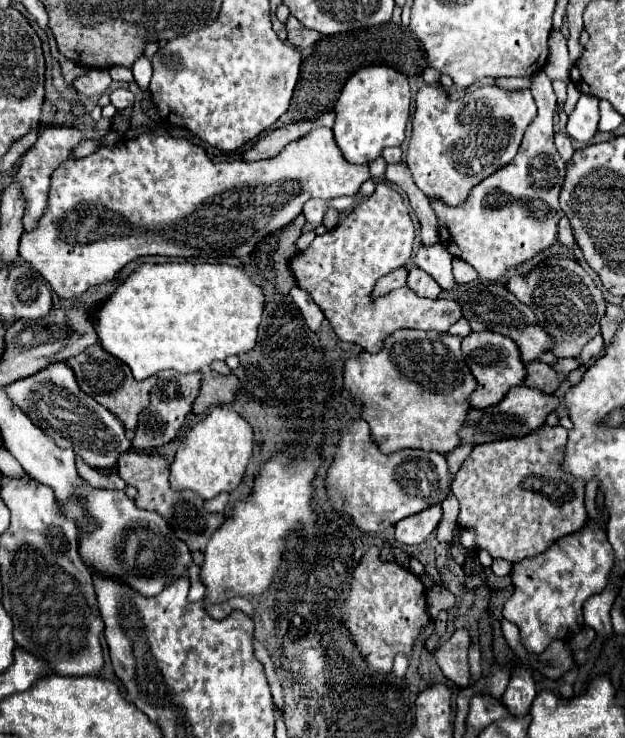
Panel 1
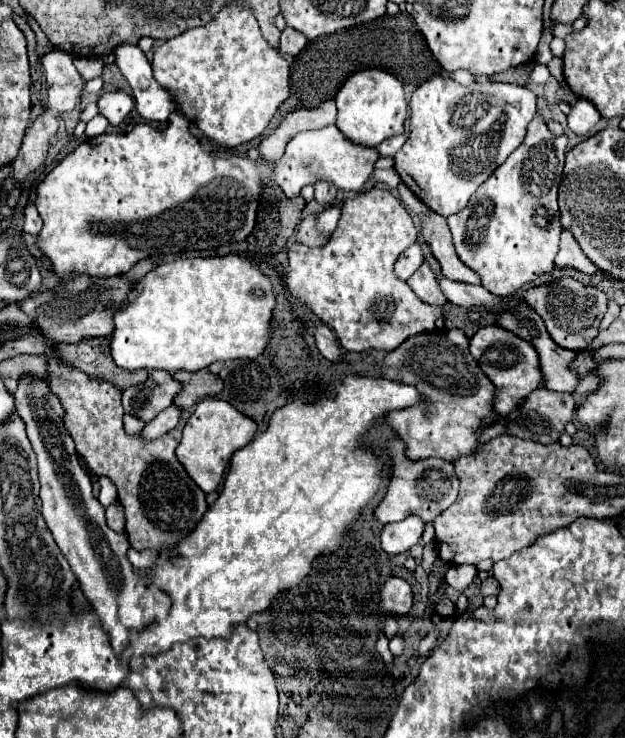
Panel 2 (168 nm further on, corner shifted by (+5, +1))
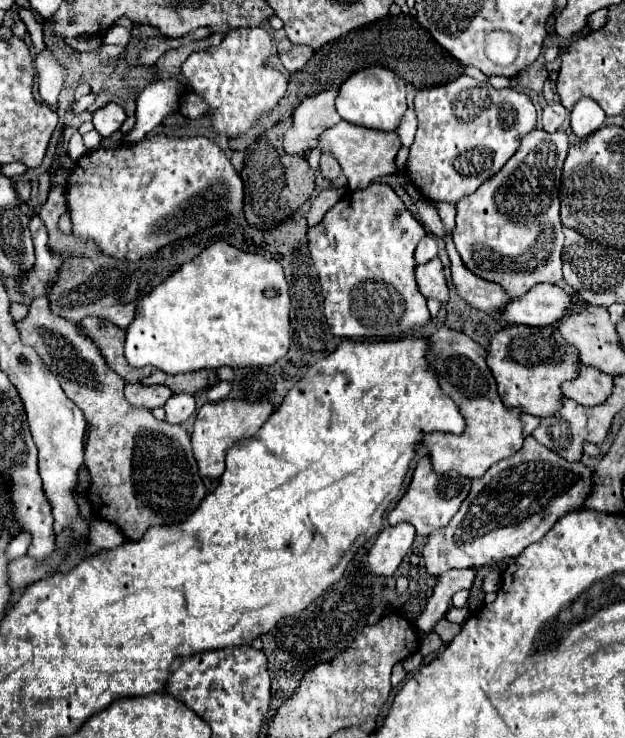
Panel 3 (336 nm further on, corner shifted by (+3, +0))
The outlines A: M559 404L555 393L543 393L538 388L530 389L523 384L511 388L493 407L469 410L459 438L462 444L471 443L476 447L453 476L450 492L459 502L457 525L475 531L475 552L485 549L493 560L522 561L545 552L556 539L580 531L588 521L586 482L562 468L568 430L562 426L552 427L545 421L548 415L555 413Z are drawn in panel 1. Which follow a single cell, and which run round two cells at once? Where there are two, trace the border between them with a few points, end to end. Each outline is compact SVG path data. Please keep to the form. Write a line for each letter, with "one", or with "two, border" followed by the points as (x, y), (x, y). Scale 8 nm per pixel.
A: two, border (546, 424), (523, 436), (482, 442), (476, 446)

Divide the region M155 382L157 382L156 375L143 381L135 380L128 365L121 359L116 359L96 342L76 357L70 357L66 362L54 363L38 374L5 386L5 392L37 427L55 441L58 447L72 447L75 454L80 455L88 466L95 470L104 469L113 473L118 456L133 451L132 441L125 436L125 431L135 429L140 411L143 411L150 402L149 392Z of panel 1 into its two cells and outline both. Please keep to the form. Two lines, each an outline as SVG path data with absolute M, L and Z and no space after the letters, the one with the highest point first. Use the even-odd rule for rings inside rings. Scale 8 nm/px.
M98 342L85 348L76 357L70 357L66 363L72 369L83 393L93 397L100 405L114 413L124 423L125 430L135 429L140 411L150 402L149 392L157 382L156 375L143 381L135 380L130 367L105 351Z
M66 362L47 366L38 374L5 386L15 405L25 412L61 448L72 447L88 466L95 470L113 471L119 455L133 451L132 441L125 436L124 423L93 397L81 391L74 373Z

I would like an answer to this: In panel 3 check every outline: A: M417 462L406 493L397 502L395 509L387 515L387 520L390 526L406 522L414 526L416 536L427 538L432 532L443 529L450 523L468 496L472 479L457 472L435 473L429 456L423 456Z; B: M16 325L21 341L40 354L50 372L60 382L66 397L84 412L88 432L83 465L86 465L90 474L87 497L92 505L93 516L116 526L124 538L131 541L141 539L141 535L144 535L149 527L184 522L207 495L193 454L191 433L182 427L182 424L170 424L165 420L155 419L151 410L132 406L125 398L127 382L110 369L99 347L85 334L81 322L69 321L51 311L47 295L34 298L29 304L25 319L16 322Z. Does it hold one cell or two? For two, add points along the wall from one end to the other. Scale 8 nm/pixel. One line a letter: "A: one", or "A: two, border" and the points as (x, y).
A: one
B: one

